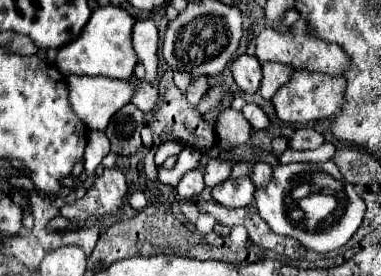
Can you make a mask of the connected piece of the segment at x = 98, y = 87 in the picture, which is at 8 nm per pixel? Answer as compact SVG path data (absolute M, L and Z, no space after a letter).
M71 76L69 78L69 94L71 106L77 116L83 118L83 124L89 130L105 130L111 116L123 106L131 102L135 86L127 86L123 80L111 80L103 76Z

